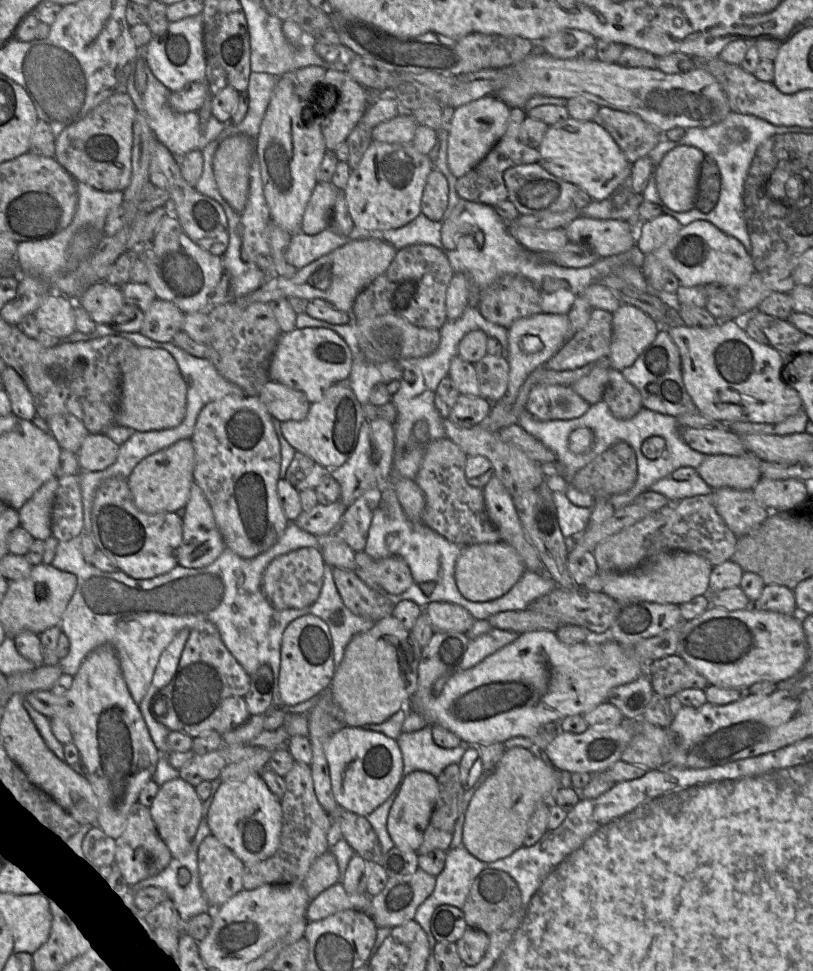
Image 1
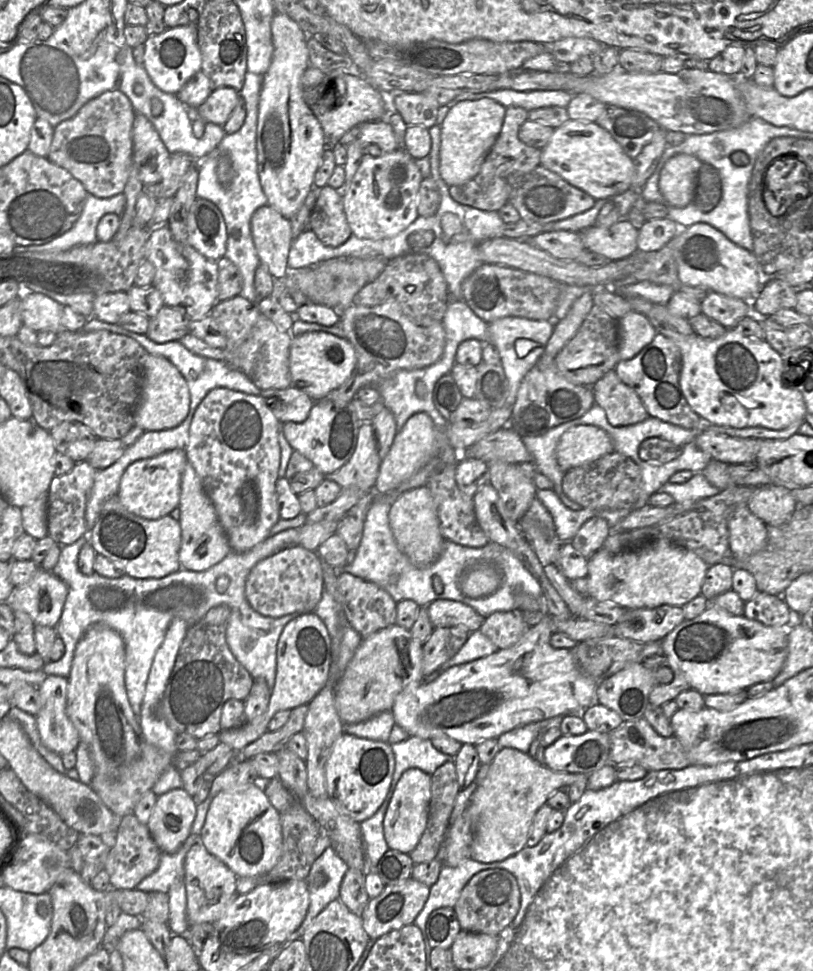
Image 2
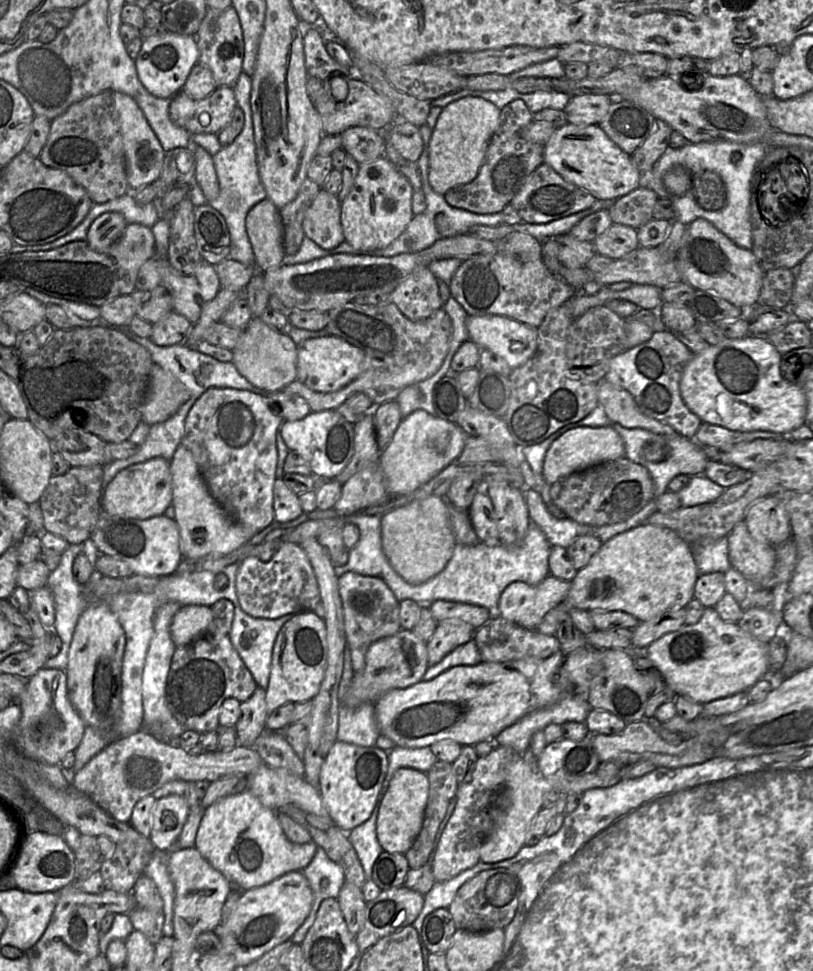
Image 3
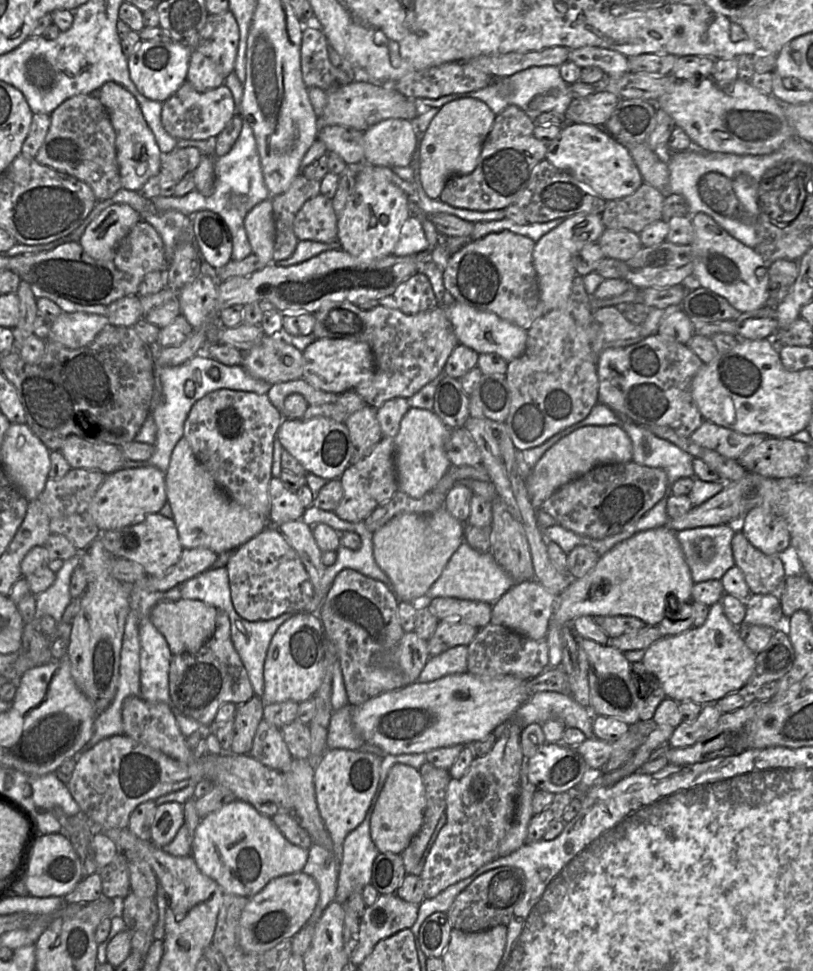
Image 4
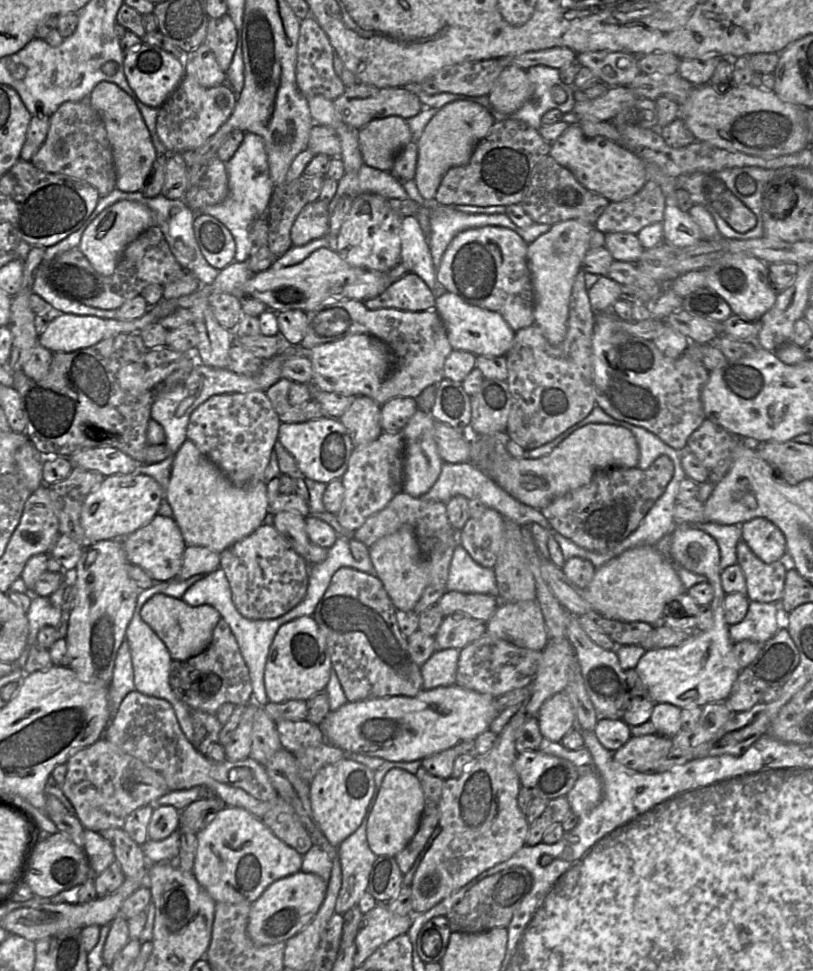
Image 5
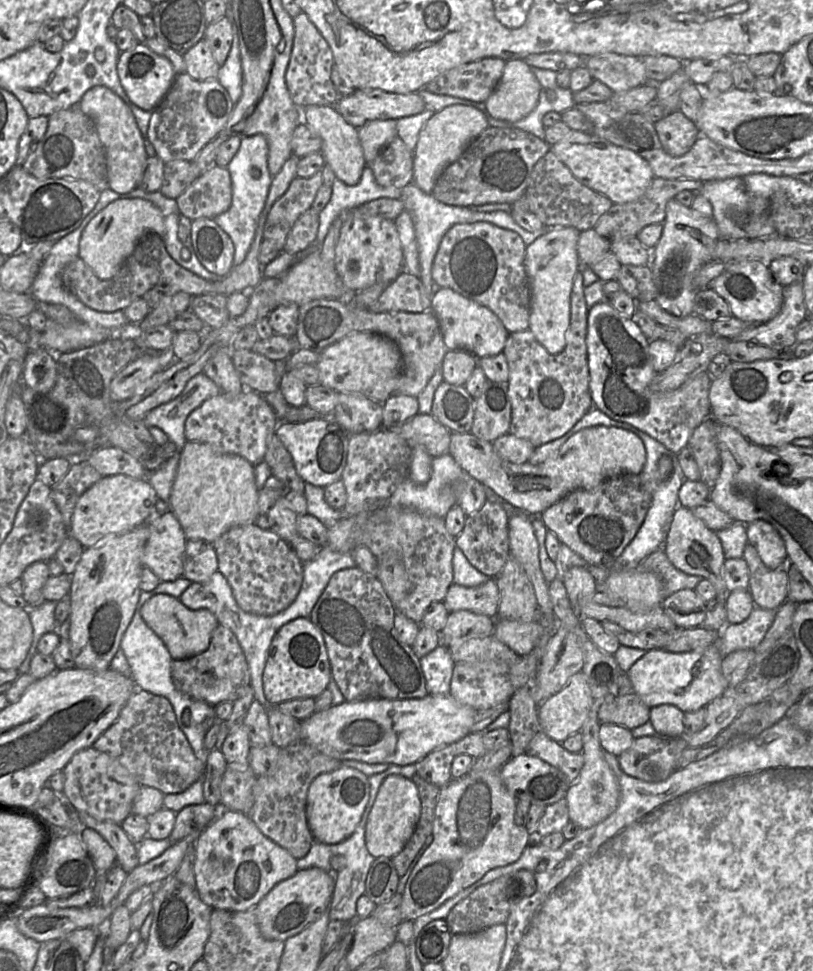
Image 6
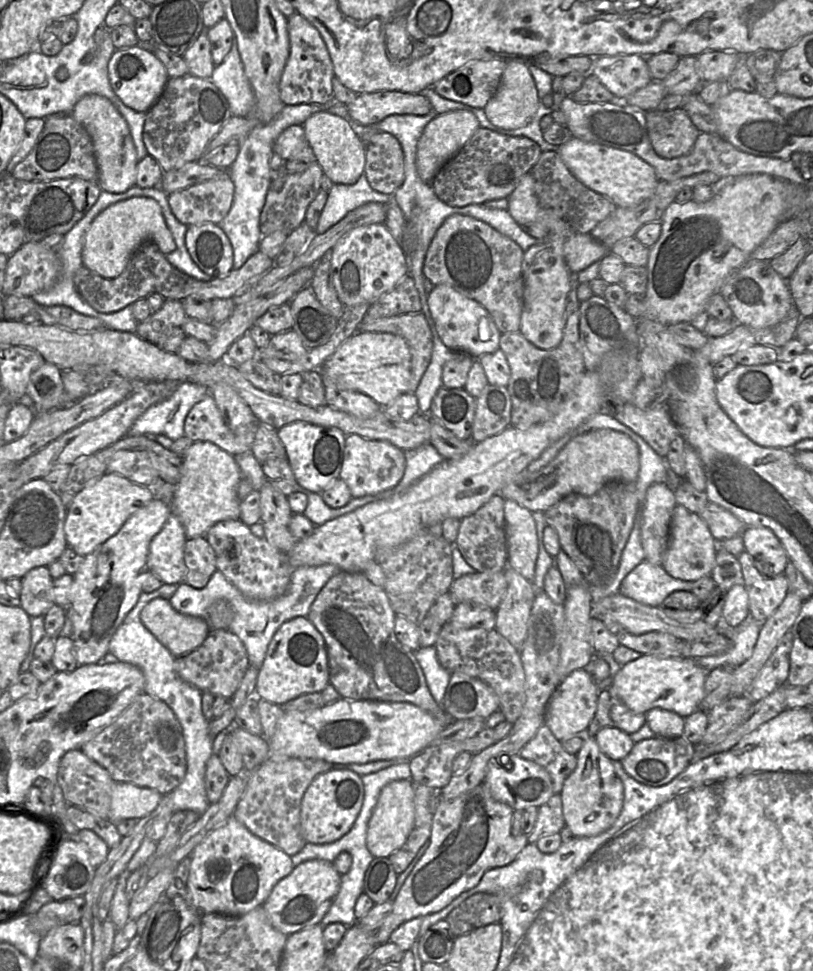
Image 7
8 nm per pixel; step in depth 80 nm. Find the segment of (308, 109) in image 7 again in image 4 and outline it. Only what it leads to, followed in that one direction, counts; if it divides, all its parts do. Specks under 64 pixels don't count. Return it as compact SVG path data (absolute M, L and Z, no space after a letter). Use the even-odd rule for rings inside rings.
M243 120L243 127L236 143L226 155L215 157L215 187L211 196L203 196L197 189L183 197L152 198L155 210L160 212L177 211L193 216L196 212L209 210L220 215L227 224L232 236L232 260L241 261L252 253L245 229L247 214L260 202L271 197L265 184L256 139L251 126Z

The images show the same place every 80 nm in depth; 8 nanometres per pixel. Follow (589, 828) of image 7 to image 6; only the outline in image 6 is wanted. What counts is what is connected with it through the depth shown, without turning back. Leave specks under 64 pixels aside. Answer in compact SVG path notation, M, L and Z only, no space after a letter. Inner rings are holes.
M595 709L587 717L581 728L583 739L584 765L577 779L571 783L565 799L570 821L580 829L590 828L605 820L617 808L620 798L620 787L616 776L604 758L604 749L599 740L600 722L597 720Z

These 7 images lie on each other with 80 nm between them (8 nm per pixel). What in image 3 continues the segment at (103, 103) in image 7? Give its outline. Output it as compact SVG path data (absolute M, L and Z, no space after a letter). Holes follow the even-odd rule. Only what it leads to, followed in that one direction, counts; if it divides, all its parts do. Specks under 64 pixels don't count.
M112 91L112 98L119 116L126 158L127 182L130 190L134 192L161 177L166 152L137 102L131 96L118 91Z

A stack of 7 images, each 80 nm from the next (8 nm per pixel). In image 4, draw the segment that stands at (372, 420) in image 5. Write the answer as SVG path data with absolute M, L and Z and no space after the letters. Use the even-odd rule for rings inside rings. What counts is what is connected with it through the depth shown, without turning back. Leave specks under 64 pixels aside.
M365 405L362 409L349 414L344 422L353 445L350 464L354 464L370 454L383 437L376 409Z

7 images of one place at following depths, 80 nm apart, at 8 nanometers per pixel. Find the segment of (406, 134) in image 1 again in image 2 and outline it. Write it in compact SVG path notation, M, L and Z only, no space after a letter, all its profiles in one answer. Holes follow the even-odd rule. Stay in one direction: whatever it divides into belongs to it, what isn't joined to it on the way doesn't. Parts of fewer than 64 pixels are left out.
M386 118L363 123L357 137L363 155L382 156L398 148L394 129Z

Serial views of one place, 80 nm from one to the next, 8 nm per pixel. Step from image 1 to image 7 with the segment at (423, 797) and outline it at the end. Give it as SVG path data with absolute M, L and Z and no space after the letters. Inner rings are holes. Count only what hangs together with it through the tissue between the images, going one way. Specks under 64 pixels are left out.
M397 780L388 783L381 790L368 823L367 848L374 858L389 857L400 849L411 833L414 821L414 783L411 780Z

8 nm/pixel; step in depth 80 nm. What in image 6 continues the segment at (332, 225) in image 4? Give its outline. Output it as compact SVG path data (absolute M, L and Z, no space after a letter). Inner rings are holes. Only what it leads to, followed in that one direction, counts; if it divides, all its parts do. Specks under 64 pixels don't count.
M309 208L292 226L282 251L297 255L306 250L316 242L318 229L319 213Z

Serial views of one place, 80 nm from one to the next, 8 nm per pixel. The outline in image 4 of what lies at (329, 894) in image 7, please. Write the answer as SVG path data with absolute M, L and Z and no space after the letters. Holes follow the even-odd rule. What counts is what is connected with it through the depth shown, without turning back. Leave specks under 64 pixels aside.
M303 871L272 879L256 895L248 898L239 920L239 941L244 952L263 953L285 940L291 940L309 921L320 897L317 882Z

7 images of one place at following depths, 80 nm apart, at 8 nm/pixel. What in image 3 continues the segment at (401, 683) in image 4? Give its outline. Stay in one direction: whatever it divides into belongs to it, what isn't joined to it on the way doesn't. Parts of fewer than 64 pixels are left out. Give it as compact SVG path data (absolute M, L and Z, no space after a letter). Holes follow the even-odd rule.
M346 572L338 578L339 595L342 602L344 628L347 646L354 673L365 666L365 656L369 646L382 638L396 634L400 629L399 601L381 580Z

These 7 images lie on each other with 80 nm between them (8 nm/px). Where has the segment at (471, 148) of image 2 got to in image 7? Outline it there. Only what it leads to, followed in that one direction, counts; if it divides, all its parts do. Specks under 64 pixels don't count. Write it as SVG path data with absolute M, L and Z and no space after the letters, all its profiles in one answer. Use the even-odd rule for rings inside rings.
M454 110L438 114L425 127L417 145L416 167L420 178L432 183L437 172L467 143L480 128L477 117L466 110Z

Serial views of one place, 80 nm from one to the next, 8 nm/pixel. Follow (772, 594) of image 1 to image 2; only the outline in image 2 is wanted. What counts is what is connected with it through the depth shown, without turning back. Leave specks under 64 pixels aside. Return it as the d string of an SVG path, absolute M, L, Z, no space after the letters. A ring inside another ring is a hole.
M757 592L745 603L744 616L766 626L783 628L788 628L794 620L794 614L782 596L764 592Z

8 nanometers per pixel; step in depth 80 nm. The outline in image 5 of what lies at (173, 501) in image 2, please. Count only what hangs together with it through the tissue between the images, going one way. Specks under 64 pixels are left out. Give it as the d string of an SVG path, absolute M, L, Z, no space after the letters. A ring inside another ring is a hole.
M133 472L105 476L84 500L80 523L89 543L121 539L152 520L157 514L165 490L151 476Z

